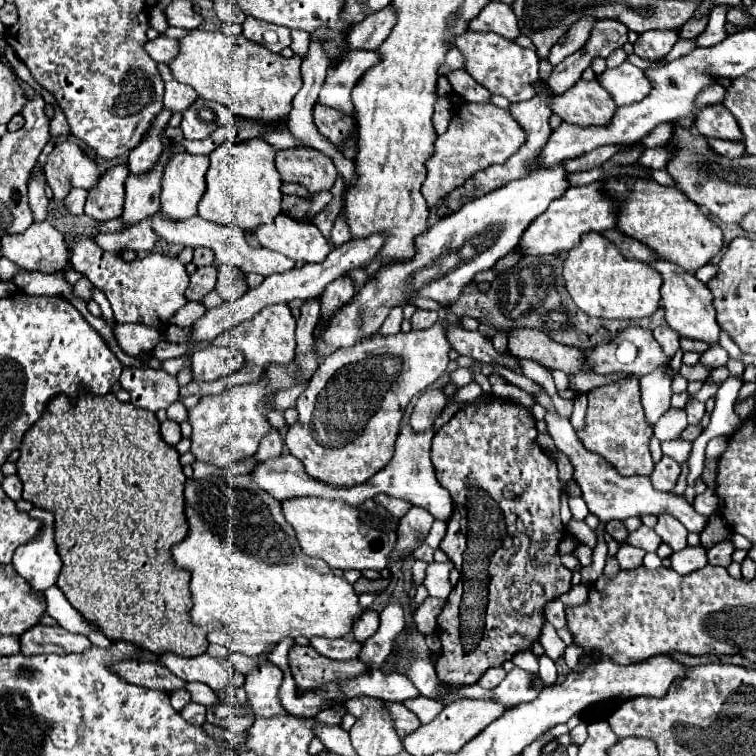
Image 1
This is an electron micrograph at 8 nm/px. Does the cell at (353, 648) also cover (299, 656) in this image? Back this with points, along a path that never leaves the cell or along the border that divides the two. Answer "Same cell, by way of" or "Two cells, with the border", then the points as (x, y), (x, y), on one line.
Two cells, with the border (310, 645), (319, 654), (336, 661), (358, 659)

